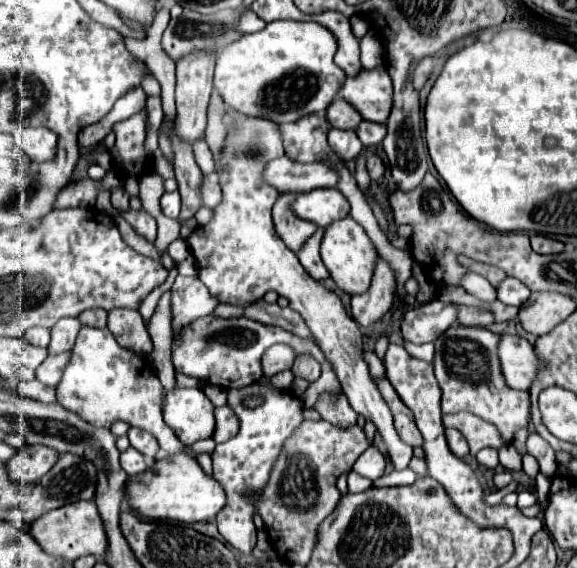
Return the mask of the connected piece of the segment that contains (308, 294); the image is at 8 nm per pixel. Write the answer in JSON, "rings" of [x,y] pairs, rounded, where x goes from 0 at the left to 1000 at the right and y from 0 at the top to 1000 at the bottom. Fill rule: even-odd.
{"rings":[[[399,190],[395,197],[406,204],[406,211],[419,211],[426,225],[409,236],[395,232],[388,261],[392,310],[381,310],[388,349],[381,363],[371,366],[367,391],[350,401],[343,398],[322,419],[322,430],[329,433],[343,465],[343,486],[360,504],[364,518],[392,535],[433,539],[468,511],[482,514],[482,521],[496,521],[503,528],[503,542],[523,553],[534,577],[548,592],[551,609],[579,644],[610,722],[652,750],[683,827],[700,827],[714,806],[714,785],[690,768],[679,725],[662,704],[638,644],[627,634],[627,588],[620,570],[614,570],[614,563],[600,553],[589,525],[579,514],[568,514],[558,500],[530,486],[516,451],[503,444],[475,408],[471,363],[482,352],[482,338],[475,338],[475,331],[464,324],[454,324],[454,317],[447,317],[447,303],[454,303],[454,289],[489,275],[485,229],[478,218],[461,218],[461,211],[433,211]],[[433,225],[447,225],[447,232],[454,232],[454,246],[433,246]]]}

